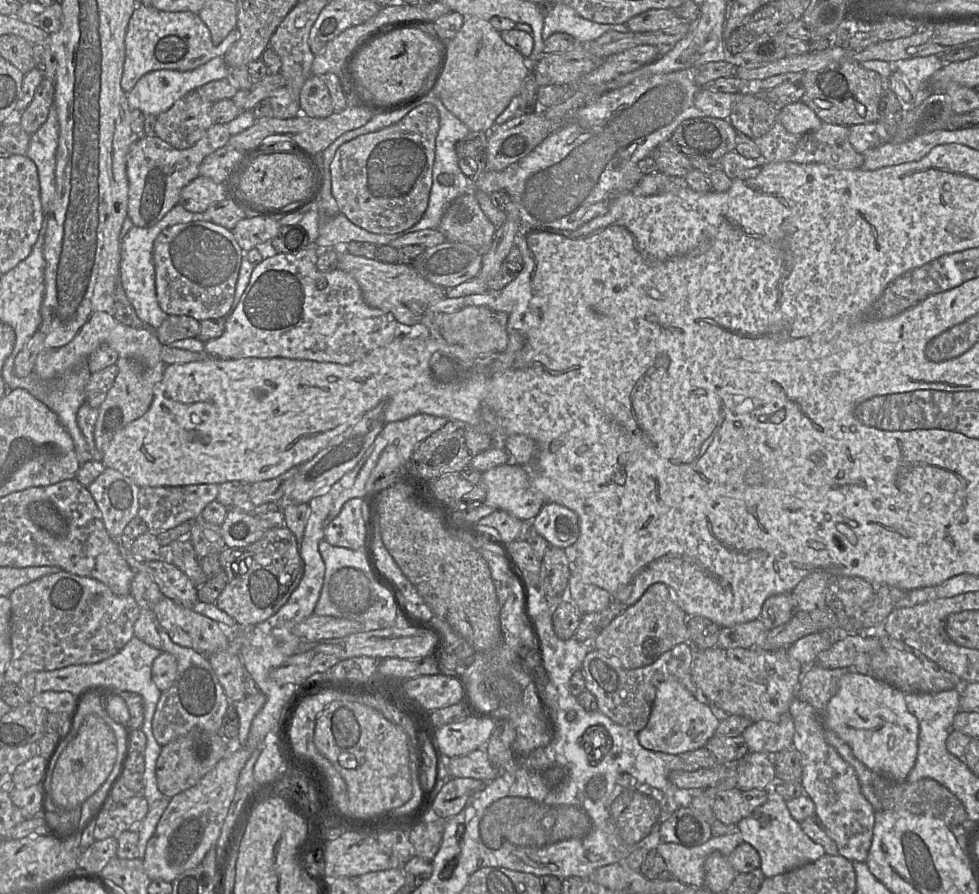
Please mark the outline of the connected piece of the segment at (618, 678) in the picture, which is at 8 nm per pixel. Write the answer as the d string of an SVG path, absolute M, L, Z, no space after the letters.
M682 642L663 653L650 665L625 669L617 658L591 647L581 667L585 688L597 699L598 710L601 713L616 724L638 733L648 722L658 685L669 678L676 678L697 700L709 704L692 680L691 666L694 650L690 642Z

